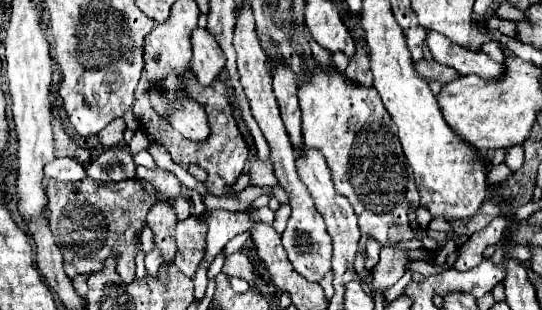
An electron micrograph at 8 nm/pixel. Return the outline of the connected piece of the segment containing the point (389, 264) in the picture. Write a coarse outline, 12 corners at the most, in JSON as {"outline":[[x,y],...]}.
{"outline":[[383,248],[371,288],[383,294],[405,274],[407,256]]}

